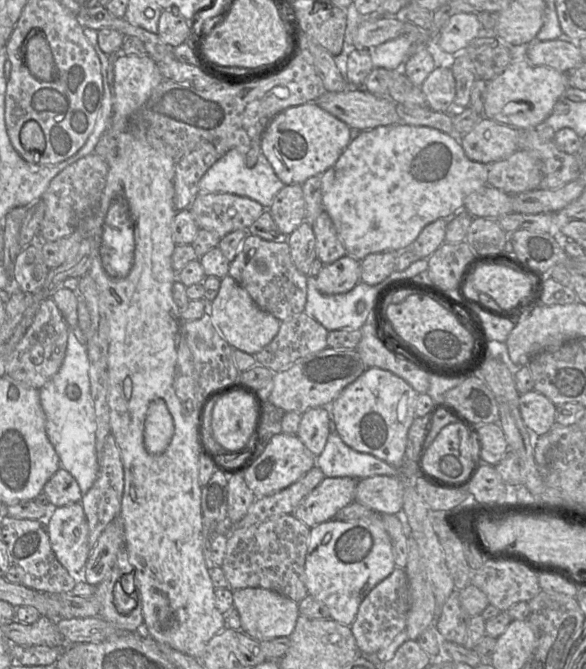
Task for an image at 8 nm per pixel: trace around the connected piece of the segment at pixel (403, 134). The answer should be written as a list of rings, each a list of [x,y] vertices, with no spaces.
[[[402,123],[379,126],[371,130],[362,130],[358,137],[348,144],[336,163],[323,173],[323,210],[330,216],[338,238],[346,250],[346,255],[357,261],[362,261],[369,254],[405,250],[416,240],[425,226],[439,218],[445,218],[456,209],[463,207],[464,199],[472,192],[487,185],[487,180],[488,165],[470,160],[466,156],[459,139],[454,134],[446,134],[427,126]]]

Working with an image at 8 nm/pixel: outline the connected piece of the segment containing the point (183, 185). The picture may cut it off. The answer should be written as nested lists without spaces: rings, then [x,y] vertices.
[[[201,143],[176,163],[174,206],[177,212],[189,209],[199,194],[200,179],[227,152],[217,149],[212,143]]]

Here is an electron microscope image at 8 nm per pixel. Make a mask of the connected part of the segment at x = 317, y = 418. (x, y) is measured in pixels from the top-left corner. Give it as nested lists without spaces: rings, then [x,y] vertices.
[[[331,404],[328,407],[315,407],[302,414],[298,438],[318,457],[324,450],[330,433]]]

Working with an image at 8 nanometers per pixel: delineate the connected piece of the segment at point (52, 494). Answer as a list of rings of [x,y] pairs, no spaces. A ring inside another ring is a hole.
[[[62,468],[46,482],[43,494],[47,501],[56,507],[80,503],[83,497],[76,479]]]

